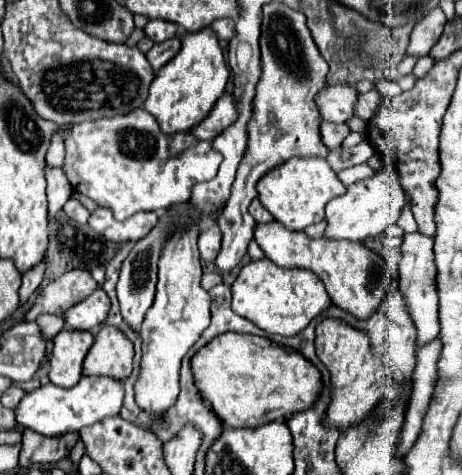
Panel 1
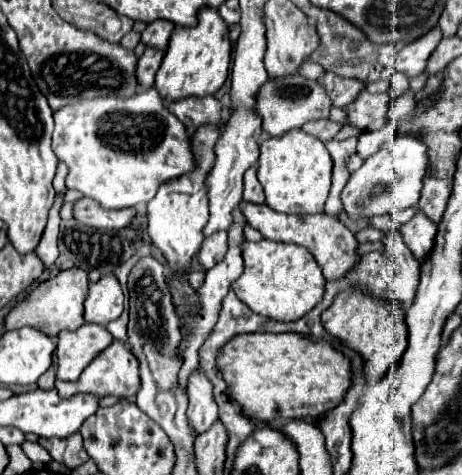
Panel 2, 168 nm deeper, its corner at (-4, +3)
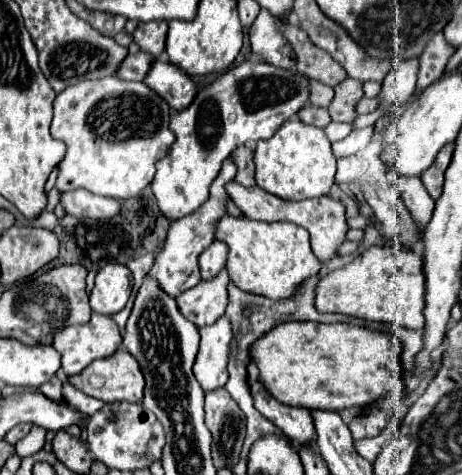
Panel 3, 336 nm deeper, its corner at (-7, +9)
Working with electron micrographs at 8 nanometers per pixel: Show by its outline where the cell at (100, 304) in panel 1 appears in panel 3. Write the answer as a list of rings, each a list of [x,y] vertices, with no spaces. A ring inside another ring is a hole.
[[[105,264],[95,276],[95,288],[91,292],[93,312],[113,316],[123,310],[131,294],[131,272],[125,264]]]

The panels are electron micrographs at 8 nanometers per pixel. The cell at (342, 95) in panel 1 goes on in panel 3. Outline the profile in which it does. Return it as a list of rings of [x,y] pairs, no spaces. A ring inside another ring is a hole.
[[[245,60],[239,66],[229,68],[227,72],[217,76],[211,84],[199,88],[193,102],[179,112],[171,112],[169,118],[169,128],[175,132],[177,140],[169,148],[167,156],[159,160],[155,180],[151,182],[153,194],[159,202],[159,210],[169,220],[179,220],[195,212],[203,202],[207,202],[209,186],[219,174],[219,168],[223,160],[229,156],[229,152],[233,152],[237,146],[243,146],[247,142],[253,144],[257,140],[271,138],[277,132],[279,124],[283,124],[283,120],[293,118],[307,104],[307,98],[309,98],[309,82],[305,76],[301,76],[299,72],[277,68],[267,62],[253,62],[253,60]]]

